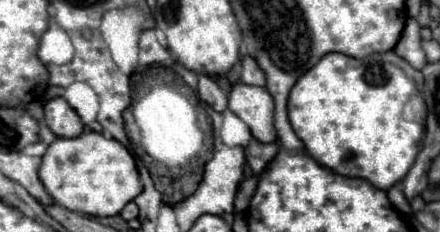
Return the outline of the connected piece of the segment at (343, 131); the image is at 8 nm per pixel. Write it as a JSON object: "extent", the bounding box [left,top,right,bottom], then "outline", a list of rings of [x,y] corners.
{"extent":[289,53,423,191],"outline":[[[327,53],[311,71],[299,77],[289,93],[289,121],[293,131],[299,135],[309,155],[323,167],[343,175],[369,181],[381,191],[389,191],[393,185],[403,181],[415,155],[419,153],[423,139],[423,125],[407,121],[403,117],[405,103],[417,95],[417,85],[397,65],[385,61],[381,55],[369,55],[365,59],[351,59],[339,53]]]}

